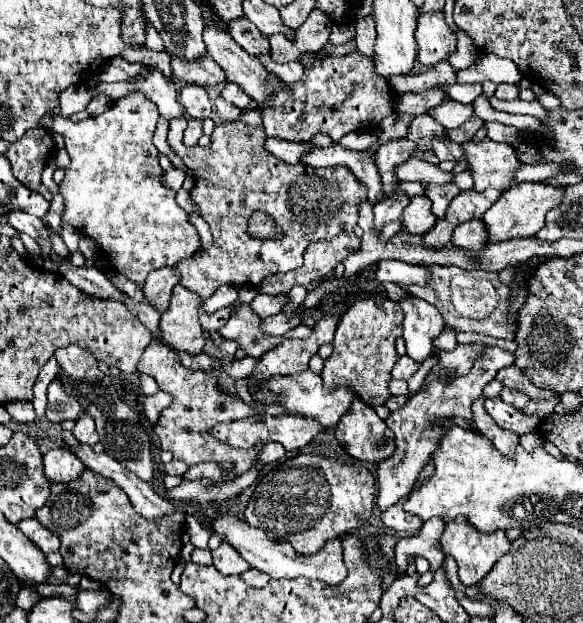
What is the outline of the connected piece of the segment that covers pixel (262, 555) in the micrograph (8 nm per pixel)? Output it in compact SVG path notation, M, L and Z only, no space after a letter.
M189 501L193 507L201 509L211 521L209 521L209 527L223 535L227 543L231 543L243 557L245 561L249 561L249 565L253 569L259 569L263 573L267 573L269 577L273 579L295 579L295 577L307 577L307 579L317 579L317 581L323 581L327 585L339 585L341 581L345 581L347 577L347 567L343 563L343 553L341 553L341 539L333 539L333 541L327 541L323 545L321 551L313 553L313 555L301 555L301 553L295 553L291 549L289 543L281 543L281 541L273 541L269 537L265 537L265 533L261 533L261 529L253 529L251 525L247 525L245 521L237 519L233 513L229 511L219 511L215 509L211 503L197 503L197 501Z

